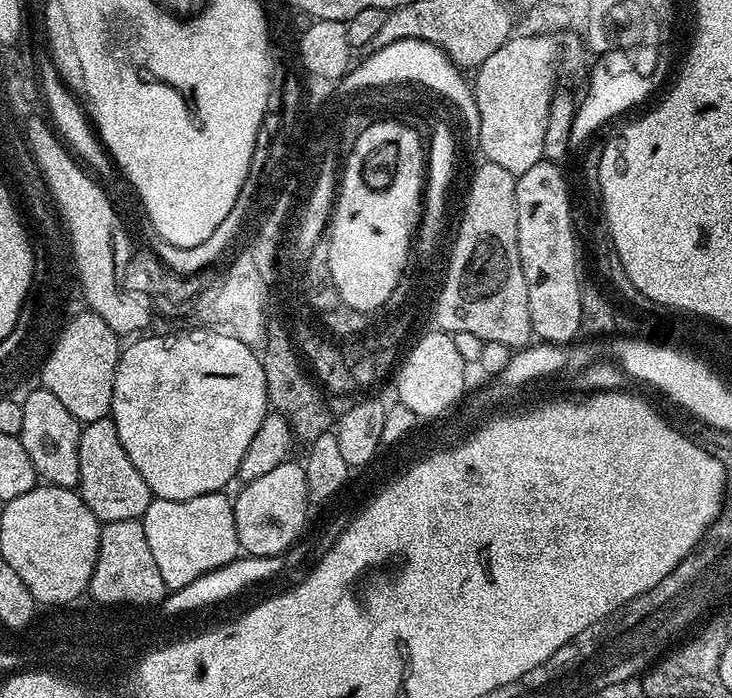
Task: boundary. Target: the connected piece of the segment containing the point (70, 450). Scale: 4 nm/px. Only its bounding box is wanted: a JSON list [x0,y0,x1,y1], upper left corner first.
[20,394,80,489]

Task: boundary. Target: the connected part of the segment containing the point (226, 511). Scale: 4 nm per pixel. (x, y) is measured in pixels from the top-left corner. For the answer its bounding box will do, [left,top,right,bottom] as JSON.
[142,492,242,590]

